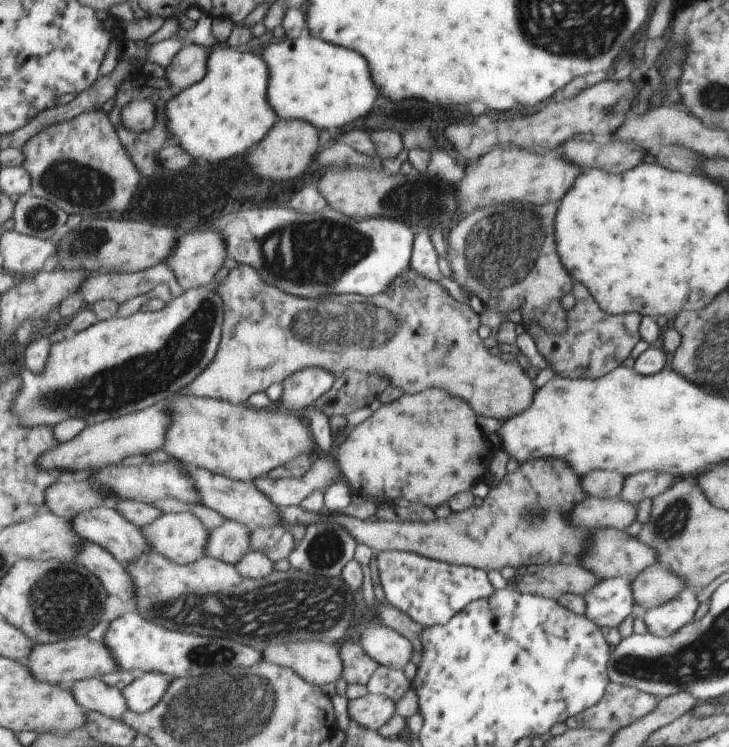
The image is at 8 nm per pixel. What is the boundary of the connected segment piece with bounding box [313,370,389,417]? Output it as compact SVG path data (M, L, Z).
M346 370L344 374L335 377L332 388L320 396L313 407L322 410L329 417L344 414L359 407L369 406L387 386L388 380L384 380L380 374L362 374L355 370Z

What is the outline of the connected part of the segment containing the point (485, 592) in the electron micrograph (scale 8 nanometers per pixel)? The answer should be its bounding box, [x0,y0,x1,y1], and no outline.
[377,551,495,627]

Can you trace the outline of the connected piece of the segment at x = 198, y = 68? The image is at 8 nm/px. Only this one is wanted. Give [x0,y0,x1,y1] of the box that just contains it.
[164,43,209,92]

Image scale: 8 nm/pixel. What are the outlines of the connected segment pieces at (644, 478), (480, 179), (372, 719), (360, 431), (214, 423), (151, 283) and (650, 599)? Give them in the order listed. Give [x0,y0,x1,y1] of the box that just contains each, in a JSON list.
[[619,472,674,505],[454,145,583,213],[347,693,396,731],[336,388,495,509],[162,395,316,482],[76,263,184,306],[632,563,685,610]]

